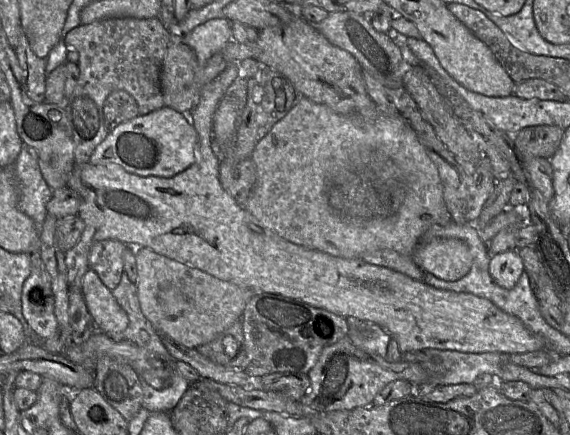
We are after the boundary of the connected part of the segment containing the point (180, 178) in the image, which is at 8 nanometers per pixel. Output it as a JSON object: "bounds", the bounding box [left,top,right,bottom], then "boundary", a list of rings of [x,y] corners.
{"bounds":[65,63,547,355],"boundary":[[[232,63],[201,88],[199,101],[188,114],[198,135],[196,161],[183,172],[171,178],[142,177],[131,174],[118,165],[92,165],[88,162],[75,166],[67,187],[80,196],[78,216],[84,221],[85,229],[78,243],[65,252],[68,289],[69,287],[82,288],[83,277],[90,269],[89,253],[96,242],[118,240],[127,246],[136,244],[149,248],[165,257],[255,293],[283,295],[326,309],[341,317],[354,317],[378,324],[397,341],[402,354],[426,349],[455,350],[465,353],[495,352],[503,355],[547,350],[544,338],[532,333],[518,317],[504,312],[488,299],[469,293],[437,289],[403,273],[369,264],[361,259],[340,258],[305,248],[269,230],[263,229],[262,233],[250,230],[248,222],[257,221],[239,206],[220,184],[221,151],[216,150],[212,138],[214,112],[228,87],[239,77],[238,63]]]}

